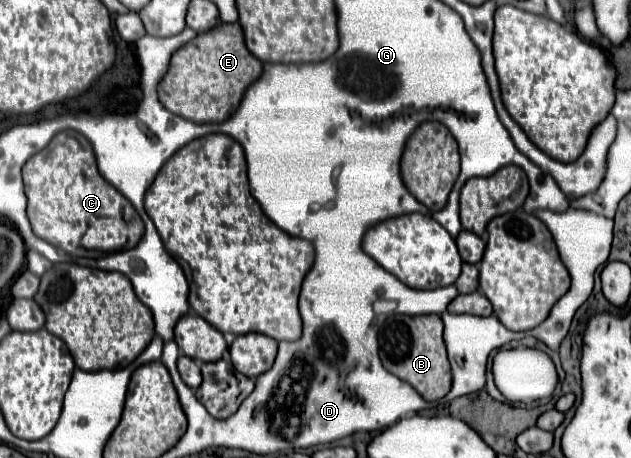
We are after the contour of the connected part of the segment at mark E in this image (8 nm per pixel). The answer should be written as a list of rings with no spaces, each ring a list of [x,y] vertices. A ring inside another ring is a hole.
[[[217,24],[215,28],[197,34],[191,42],[173,52],[169,70],[157,86],[159,100],[173,114],[193,122],[223,122],[239,106],[247,86],[259,78],[263,62],[245,48],[241,26]]]

